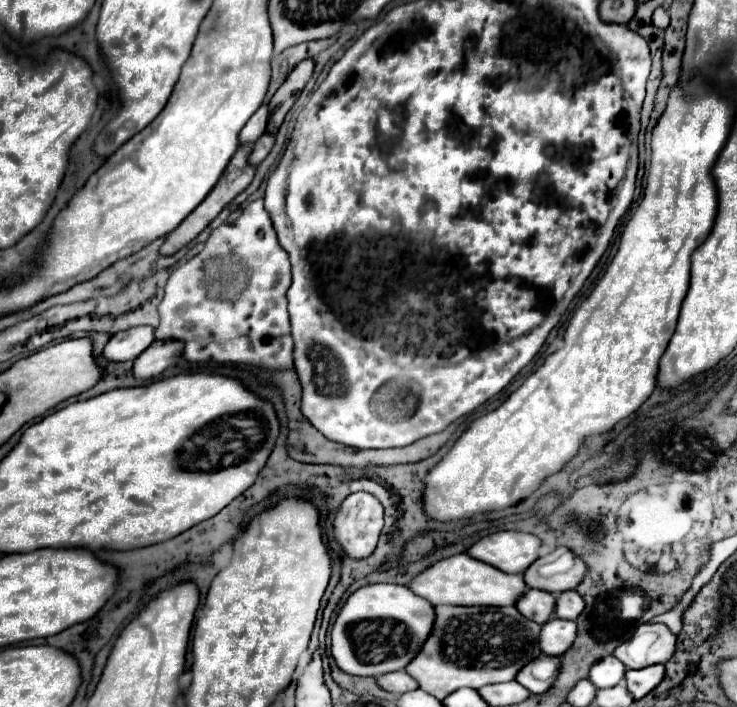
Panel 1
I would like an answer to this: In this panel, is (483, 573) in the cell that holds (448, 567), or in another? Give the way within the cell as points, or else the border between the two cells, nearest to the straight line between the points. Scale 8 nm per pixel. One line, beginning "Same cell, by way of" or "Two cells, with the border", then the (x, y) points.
Same cell, by way of (465, 561)

